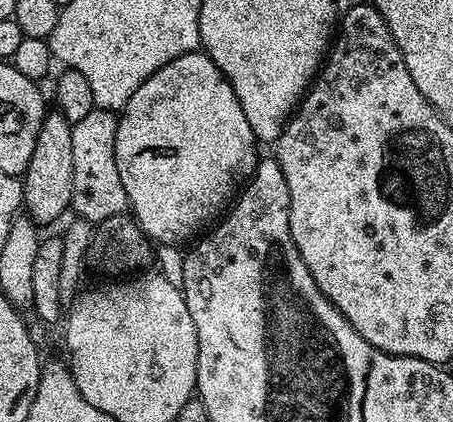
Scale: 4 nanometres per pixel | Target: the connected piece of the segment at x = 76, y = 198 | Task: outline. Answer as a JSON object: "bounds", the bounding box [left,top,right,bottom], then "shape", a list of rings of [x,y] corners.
{"bounds":[71,108,129,223],"shape":[[[94,108],[88,115],[72,125],[73,191],[71,210],[81,220],[101,223],[112,216],[129,210],[127,193],[121,184],[116,167],[115,139],[118,128],[117,116],[108,110]]]}

